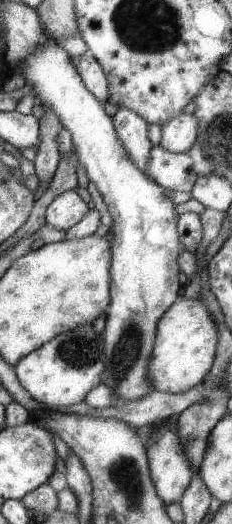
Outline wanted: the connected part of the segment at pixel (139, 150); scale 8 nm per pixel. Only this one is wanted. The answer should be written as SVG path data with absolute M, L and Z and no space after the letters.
M118 107L113 116L115 135L119 138L124 152L138 170L147 174L147 158L152 143L147 137L148 123L135 112Z

